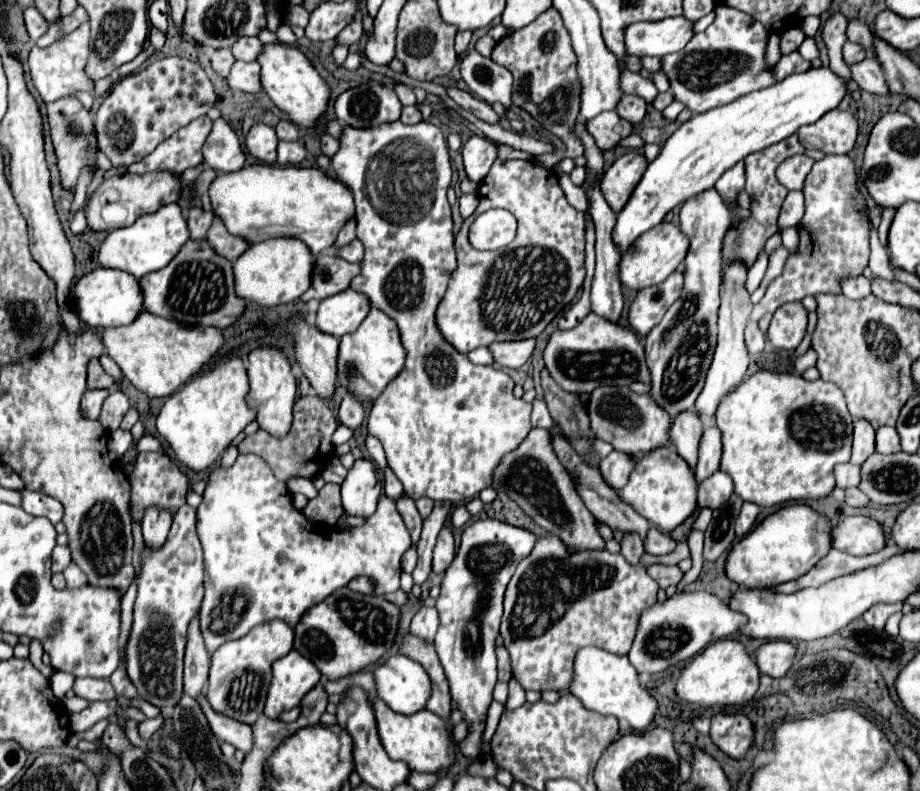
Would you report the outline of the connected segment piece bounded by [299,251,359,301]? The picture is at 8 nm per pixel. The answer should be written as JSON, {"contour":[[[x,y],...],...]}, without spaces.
{"contour":[[[323,251],[315,257],[315,265],[311,271],[311,287],[299,299],[323,301],[339,291],[345,291],[357,273],[359,273],[359,265],[347,263],[331,251]]]}

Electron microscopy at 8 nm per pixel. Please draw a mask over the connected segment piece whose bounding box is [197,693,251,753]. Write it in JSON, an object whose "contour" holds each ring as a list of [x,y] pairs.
{"contour":[[[203,693],[197,701],[217,739],[231,743],[235,749],[241,749],[243,753],[247,753],[251,749],[251,727],[249,725],[243,725],[241,721],[235,721],[231,717],[223,717],[221,713],[215,713],[215,709],[209,707],[209,701]]]}

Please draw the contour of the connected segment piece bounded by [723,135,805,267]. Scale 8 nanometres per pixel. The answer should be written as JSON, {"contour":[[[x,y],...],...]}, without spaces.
{"contour":[[[791,135],[787,139],[783,139],[781,143],[775,143],[759,153],[751,153],[745,157],[745,173],[747,173],[747,185],[745,191],[751,195],[751,211],[753,217],[745,219],[743,225],[739,225],[737,229],[727,231],[725,241],[723,241],[723,259],[731,261],[731,259],[741,259],[745,261],[747,267],[753,265],[753,261],[757,259],[761,247],[765,245],[765,241],[777,231],[777,217],[781,211],[781,205],[787,197],[787,189],[779,183],[779,179],[775,177],[775,169],[779,167],[779,163],[783,163],[785,159],[797,155],[797,153],[805,153],[805,147],[801,145],[797,135]]]}

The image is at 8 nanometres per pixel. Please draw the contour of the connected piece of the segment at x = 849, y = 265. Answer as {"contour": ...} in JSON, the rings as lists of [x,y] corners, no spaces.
{"contour":[[[827,155],[817,161],[805,179],[805,215],[799,229],[799,247],[789,255],[783,273],[767,287],[765,297],[753,307],[749,319],[759,321],[765,313],[775,313],[777,307],[801,301],[805,295],[841,293],[841,281],[857,277],[869,263],[869,233],[871,219],[865,195],[857,185],[857,169],[849,155]]]}

